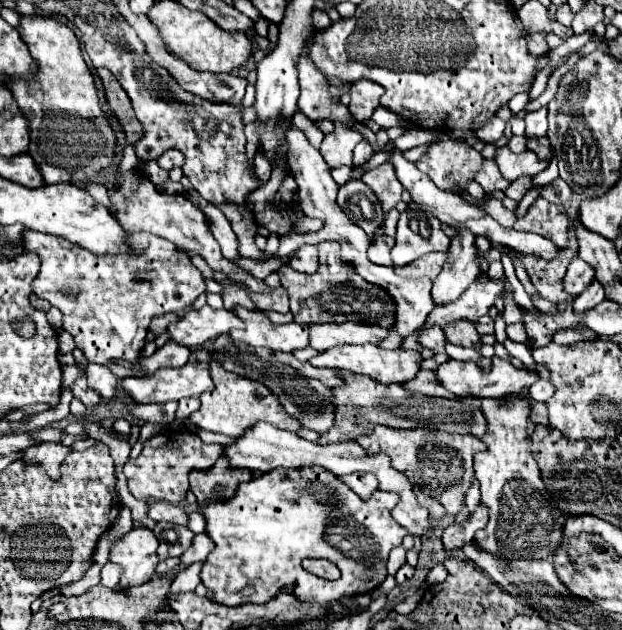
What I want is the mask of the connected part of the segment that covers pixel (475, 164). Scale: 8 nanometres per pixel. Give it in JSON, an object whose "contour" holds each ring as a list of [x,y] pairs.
{"contour":[[[453,138],[433,144],[417,160],[417,168],[425,172],[437,188],[451,190],[453,186],[457,186],[459,196],[471,204],[475,204],[477,200],[473,200],[467,194],[467,184],[475,178],[481,164],[483,156],[477,150],[473,150],[473,146]]]}

